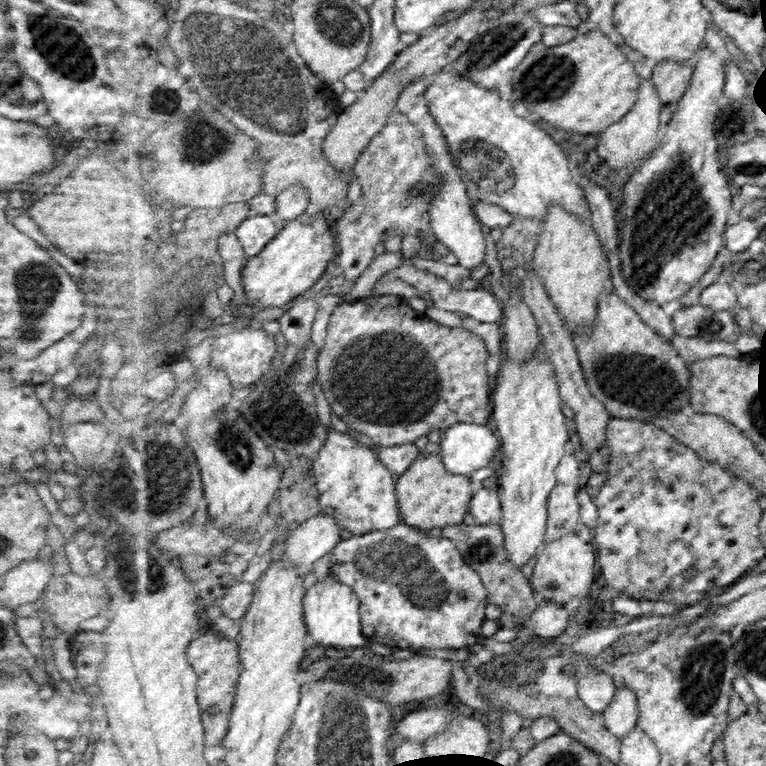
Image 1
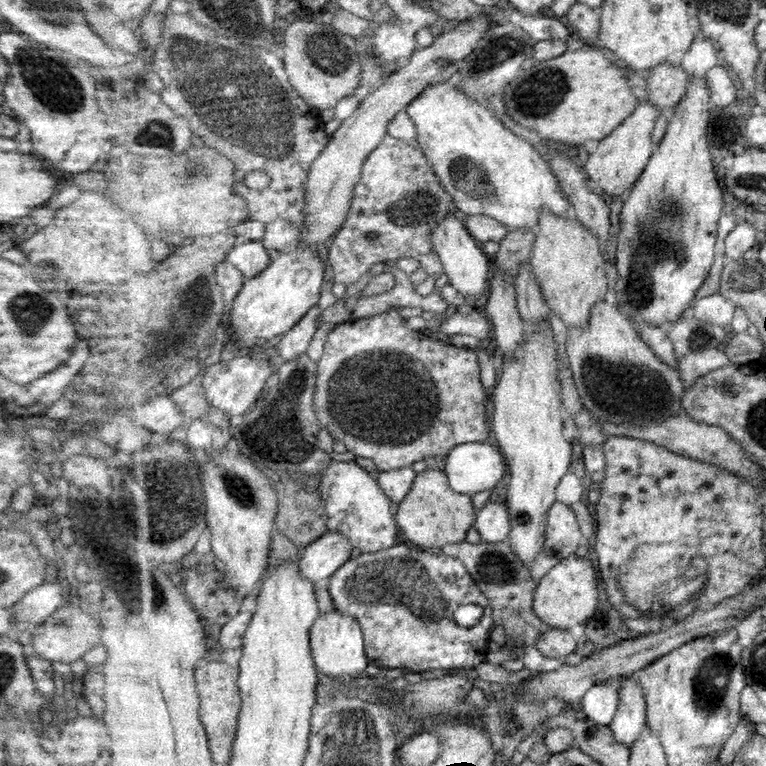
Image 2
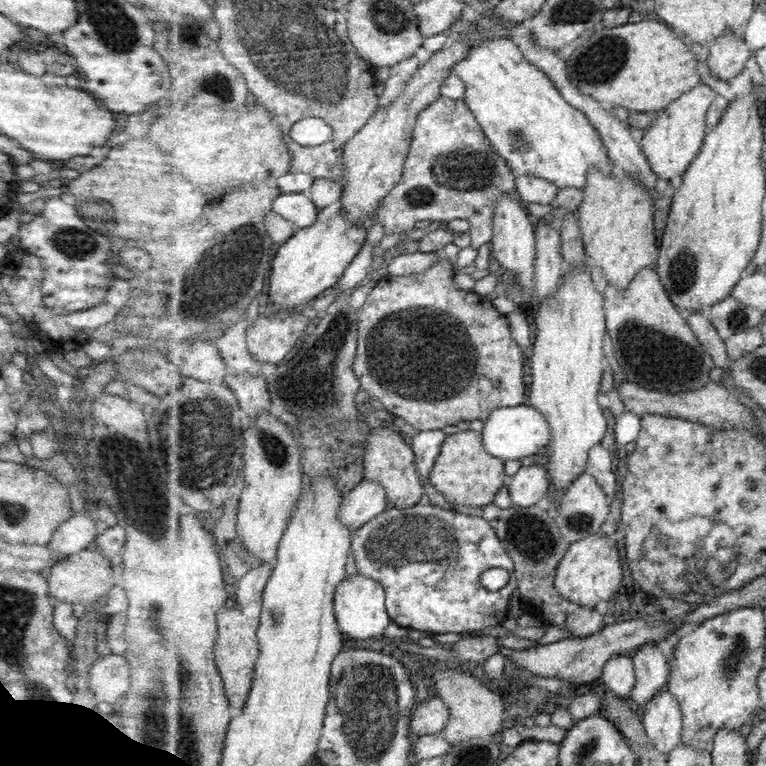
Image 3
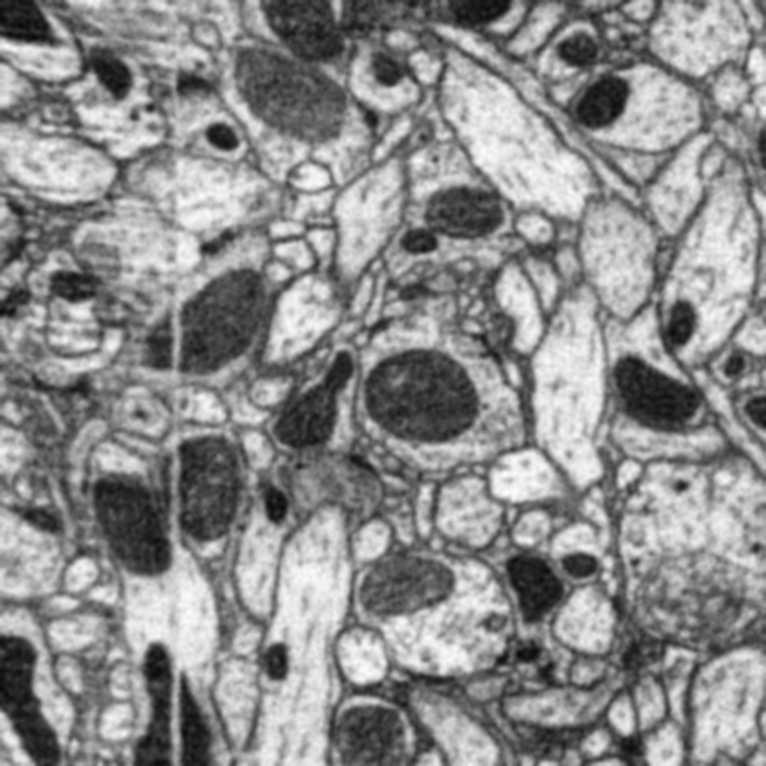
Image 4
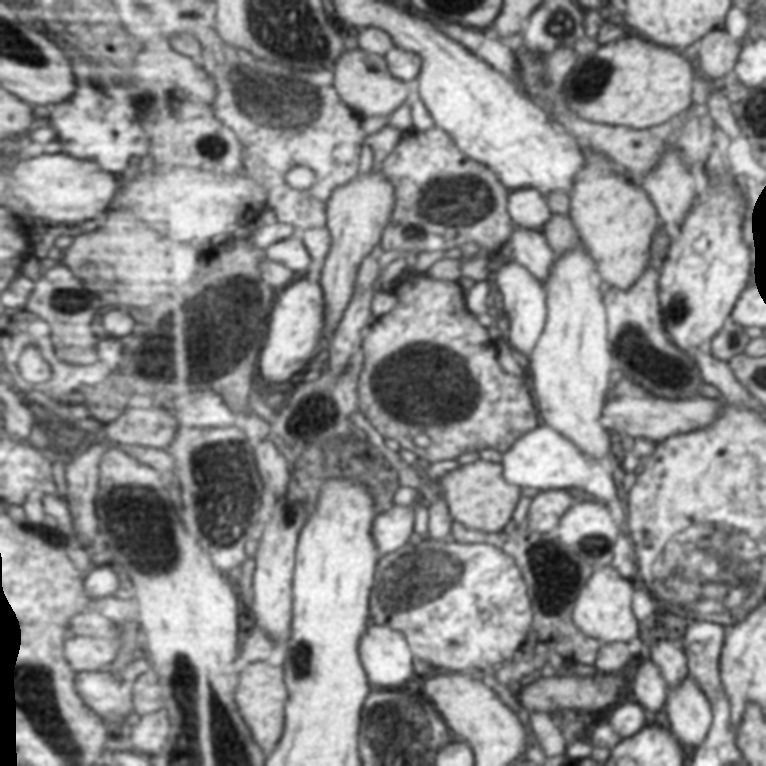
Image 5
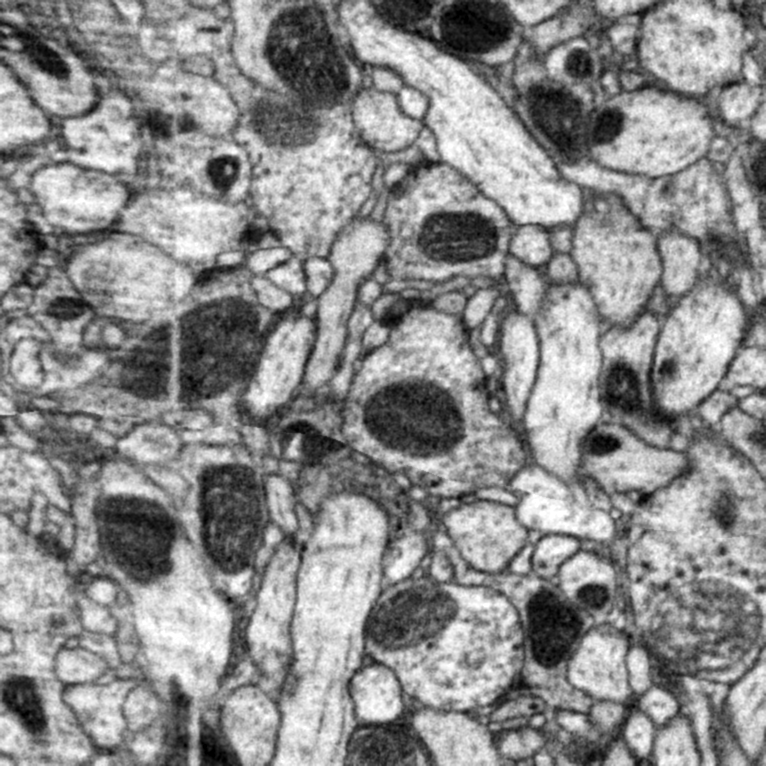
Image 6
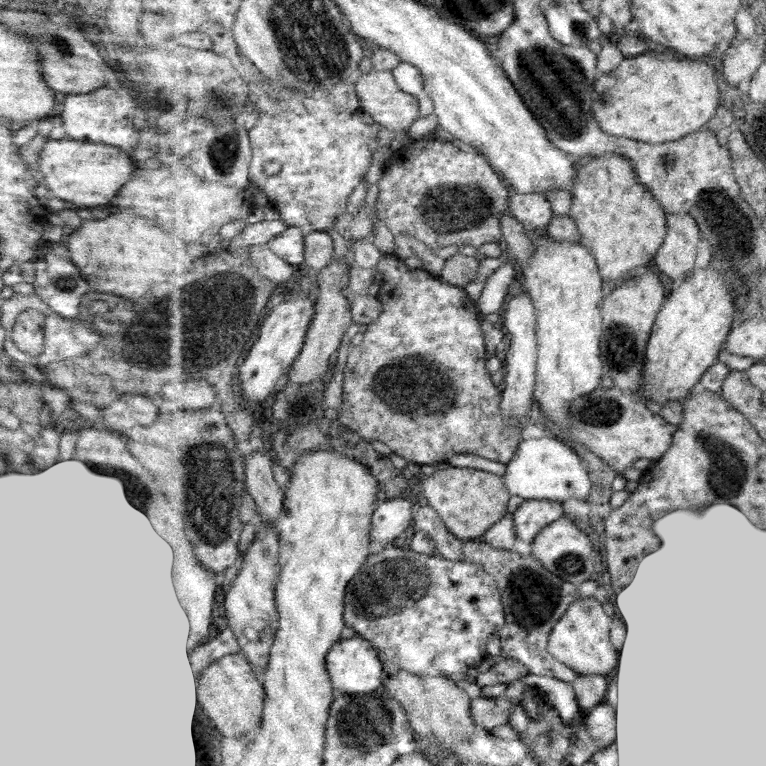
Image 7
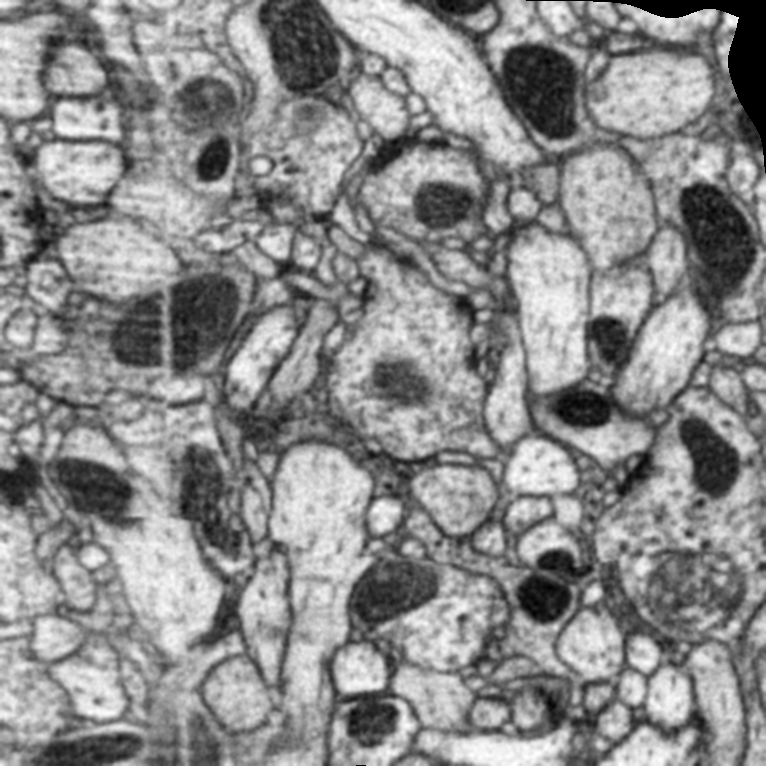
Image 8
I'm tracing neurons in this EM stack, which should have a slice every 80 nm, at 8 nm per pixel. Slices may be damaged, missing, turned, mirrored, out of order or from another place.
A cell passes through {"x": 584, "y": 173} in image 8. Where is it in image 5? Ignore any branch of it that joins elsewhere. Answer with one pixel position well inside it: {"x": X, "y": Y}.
{"x": 611, "y": 219}

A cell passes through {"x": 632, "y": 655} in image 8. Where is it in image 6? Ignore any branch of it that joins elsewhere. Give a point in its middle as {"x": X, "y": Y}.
{"x": 658, "y": 703}

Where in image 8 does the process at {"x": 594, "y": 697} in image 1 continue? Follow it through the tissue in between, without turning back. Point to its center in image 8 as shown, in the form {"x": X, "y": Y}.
{"x": 632, "y": 686}

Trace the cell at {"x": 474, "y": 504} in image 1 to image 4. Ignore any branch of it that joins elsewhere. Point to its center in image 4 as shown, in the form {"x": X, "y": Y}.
{"x": 533, "y": 526}

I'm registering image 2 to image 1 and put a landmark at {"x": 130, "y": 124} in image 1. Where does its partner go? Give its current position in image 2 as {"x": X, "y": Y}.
{"x": 121, "y": 154}

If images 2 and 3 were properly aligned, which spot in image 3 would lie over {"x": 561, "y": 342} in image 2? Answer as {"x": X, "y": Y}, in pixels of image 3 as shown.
{"x": 602, "y": 314}

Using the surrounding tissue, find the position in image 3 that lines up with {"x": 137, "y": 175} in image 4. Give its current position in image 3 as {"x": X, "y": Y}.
{"x": 138, "y": 128}

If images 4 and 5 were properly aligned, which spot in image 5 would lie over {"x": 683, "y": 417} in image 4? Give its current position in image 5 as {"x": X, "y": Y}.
{"x": 690, "y": 392}

